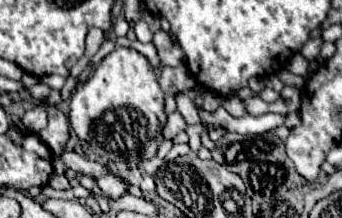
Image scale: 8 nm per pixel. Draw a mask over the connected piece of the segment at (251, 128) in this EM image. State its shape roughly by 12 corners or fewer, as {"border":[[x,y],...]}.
{"border":[[200,108],[202,122],[243,136],[260,136],[285,122],[267,113],[234,118],[224,108]]}

